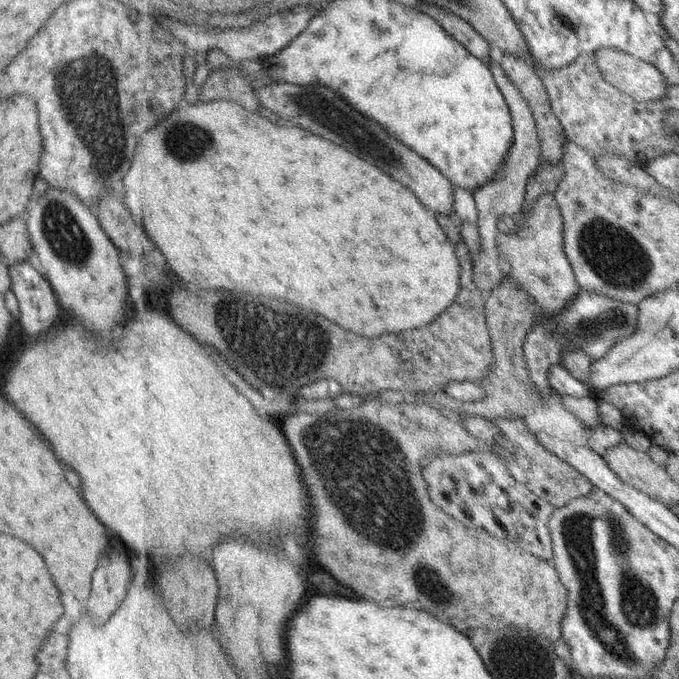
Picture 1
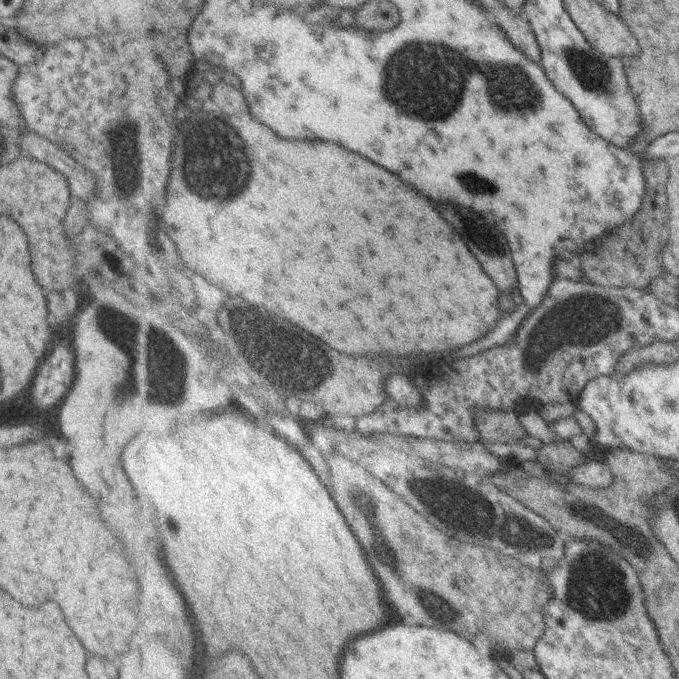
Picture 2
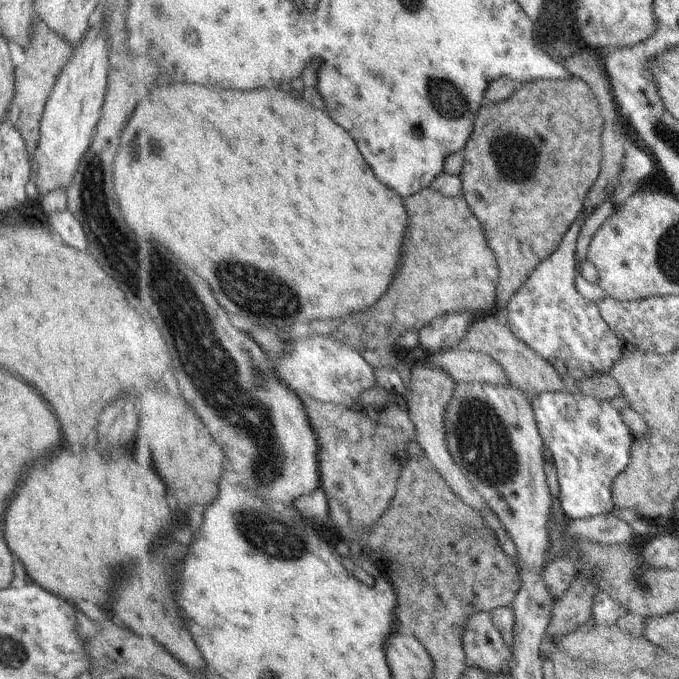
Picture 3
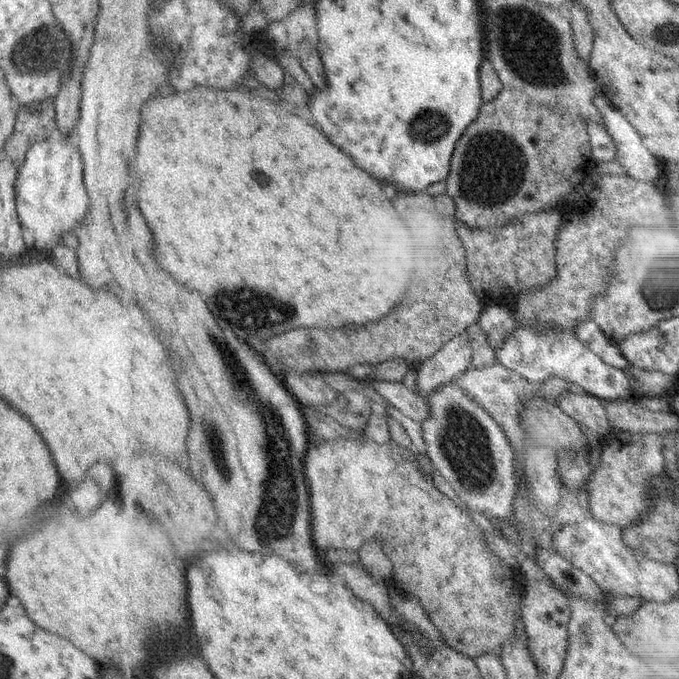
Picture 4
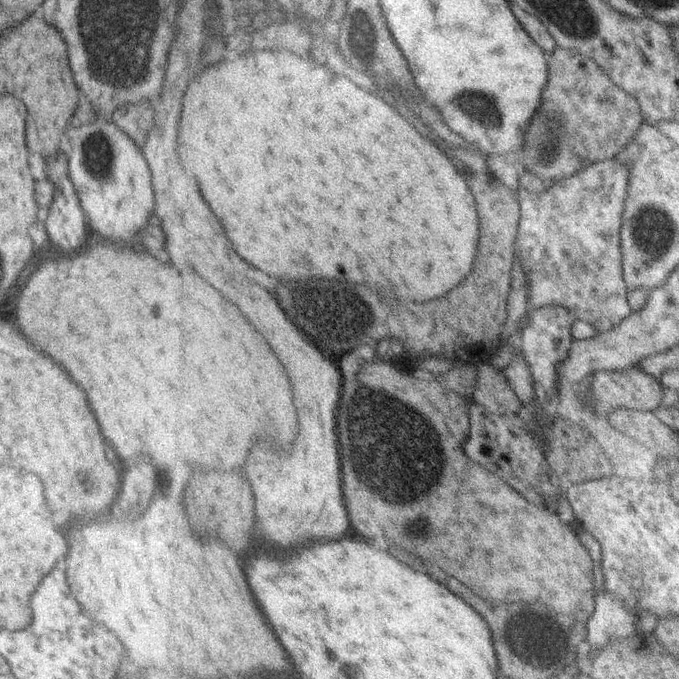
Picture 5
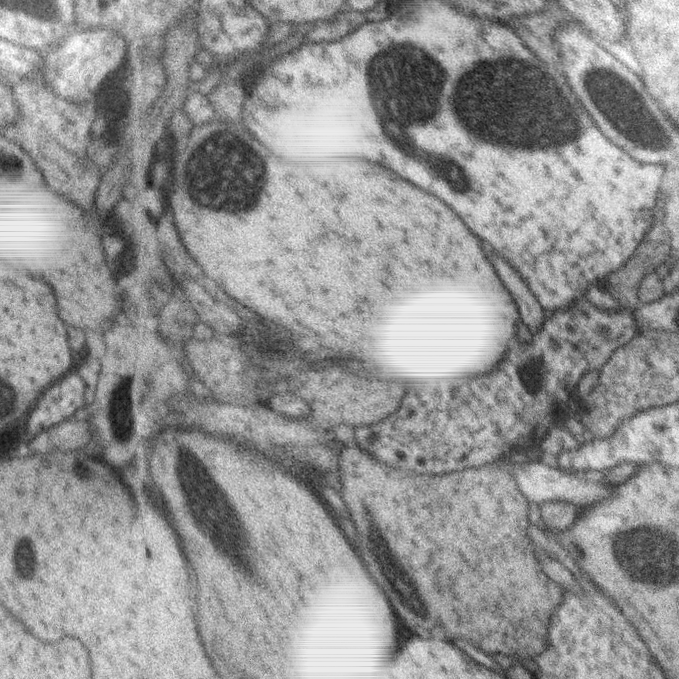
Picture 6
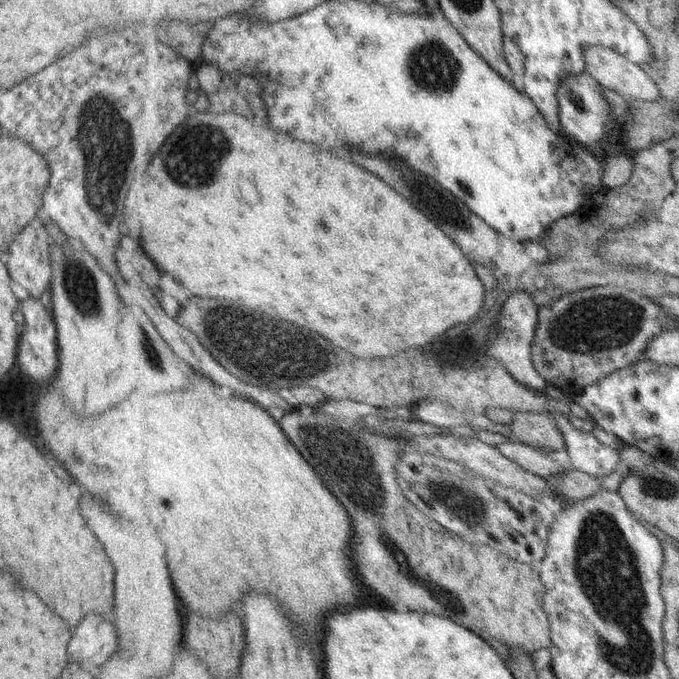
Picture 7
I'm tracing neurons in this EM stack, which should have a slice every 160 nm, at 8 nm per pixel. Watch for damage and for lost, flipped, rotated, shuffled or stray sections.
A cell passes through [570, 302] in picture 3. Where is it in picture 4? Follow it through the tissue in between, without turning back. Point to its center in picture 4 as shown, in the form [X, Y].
[539, 356]

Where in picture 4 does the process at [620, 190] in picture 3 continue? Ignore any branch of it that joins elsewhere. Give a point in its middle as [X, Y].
[638, 162]

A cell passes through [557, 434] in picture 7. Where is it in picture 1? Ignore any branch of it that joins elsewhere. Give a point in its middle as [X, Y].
[511, 310]

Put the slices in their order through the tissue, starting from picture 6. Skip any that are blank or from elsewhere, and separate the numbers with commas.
6, 2, 7, 1, 5, 4, 3

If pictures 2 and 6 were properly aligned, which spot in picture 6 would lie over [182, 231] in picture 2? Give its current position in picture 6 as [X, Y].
[180, 235]

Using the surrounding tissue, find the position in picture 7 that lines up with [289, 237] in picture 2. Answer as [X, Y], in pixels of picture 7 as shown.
[279, 249]

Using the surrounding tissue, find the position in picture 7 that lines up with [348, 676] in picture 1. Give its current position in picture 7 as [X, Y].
[359, 670]

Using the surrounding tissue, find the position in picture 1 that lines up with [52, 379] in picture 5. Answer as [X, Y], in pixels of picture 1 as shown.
[24, 422]

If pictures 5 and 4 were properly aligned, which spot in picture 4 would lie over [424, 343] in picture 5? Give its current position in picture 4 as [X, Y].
[373, 382]

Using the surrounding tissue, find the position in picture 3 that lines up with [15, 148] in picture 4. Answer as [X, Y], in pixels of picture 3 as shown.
[27, 140]

